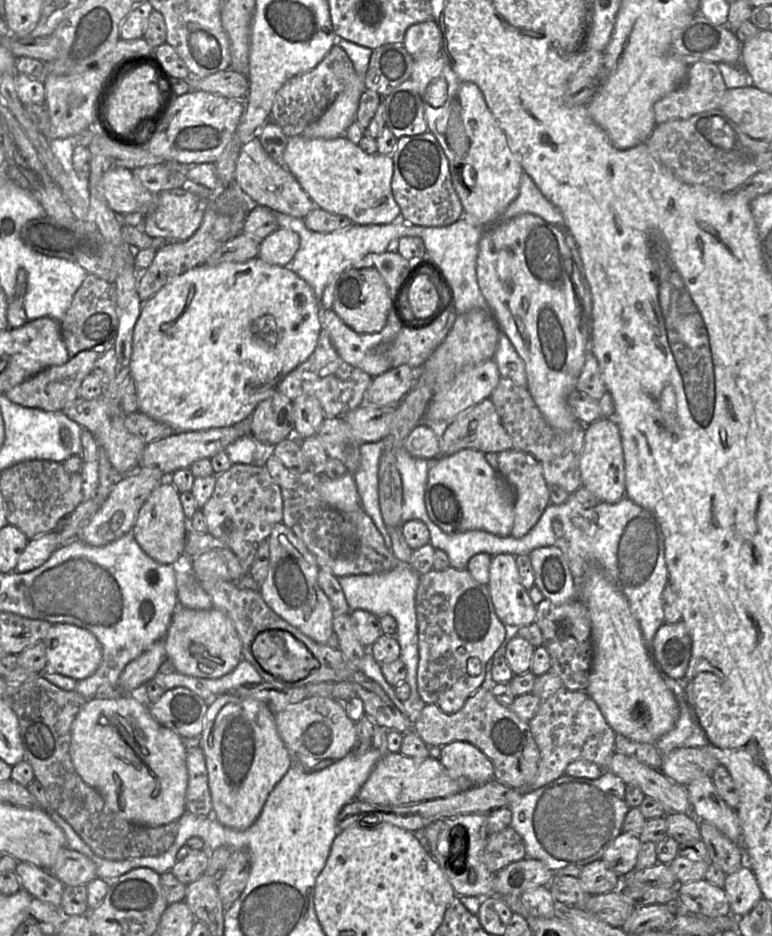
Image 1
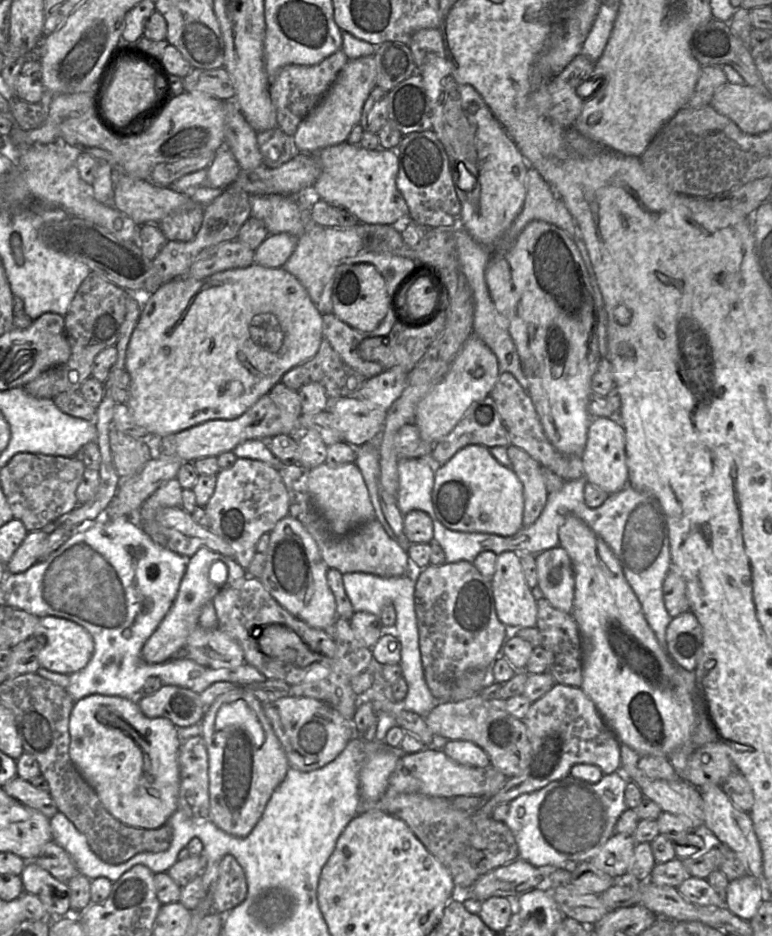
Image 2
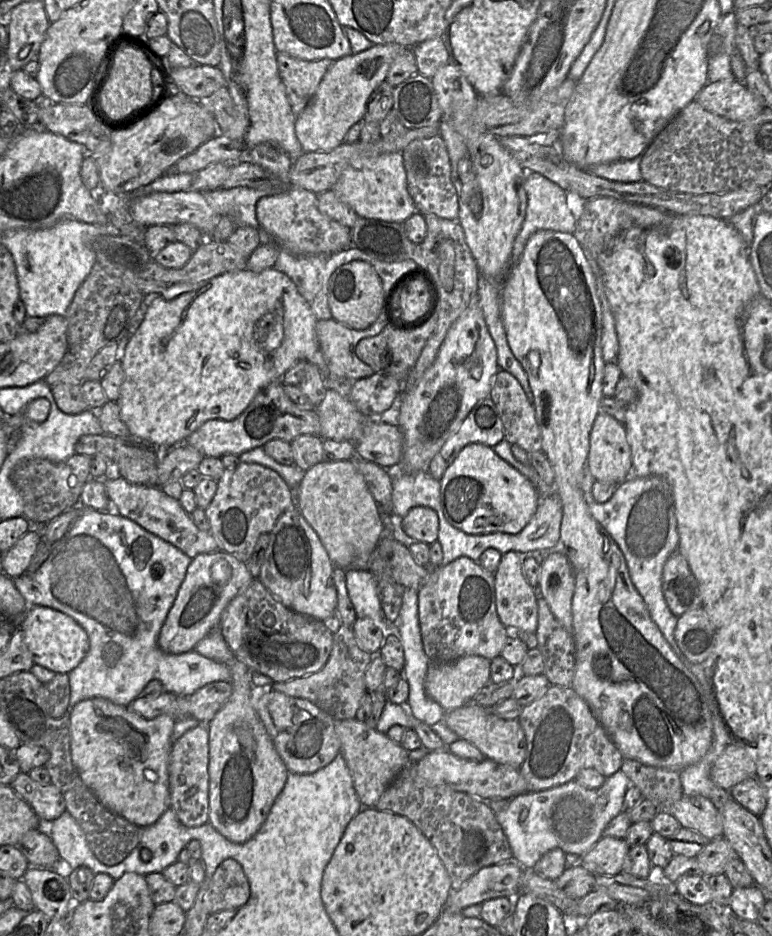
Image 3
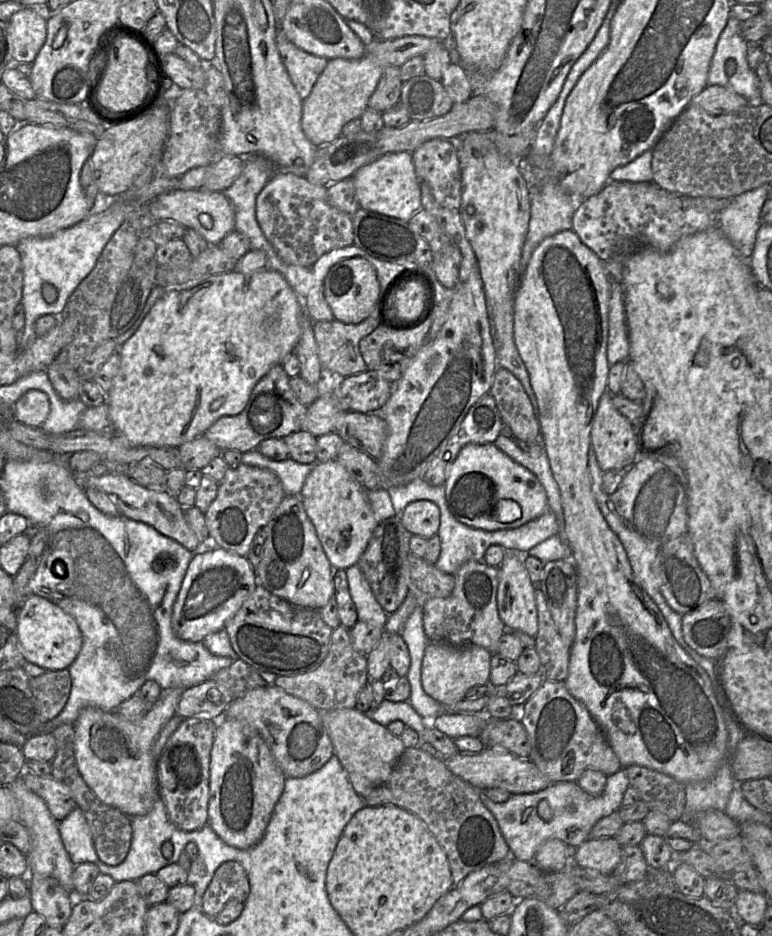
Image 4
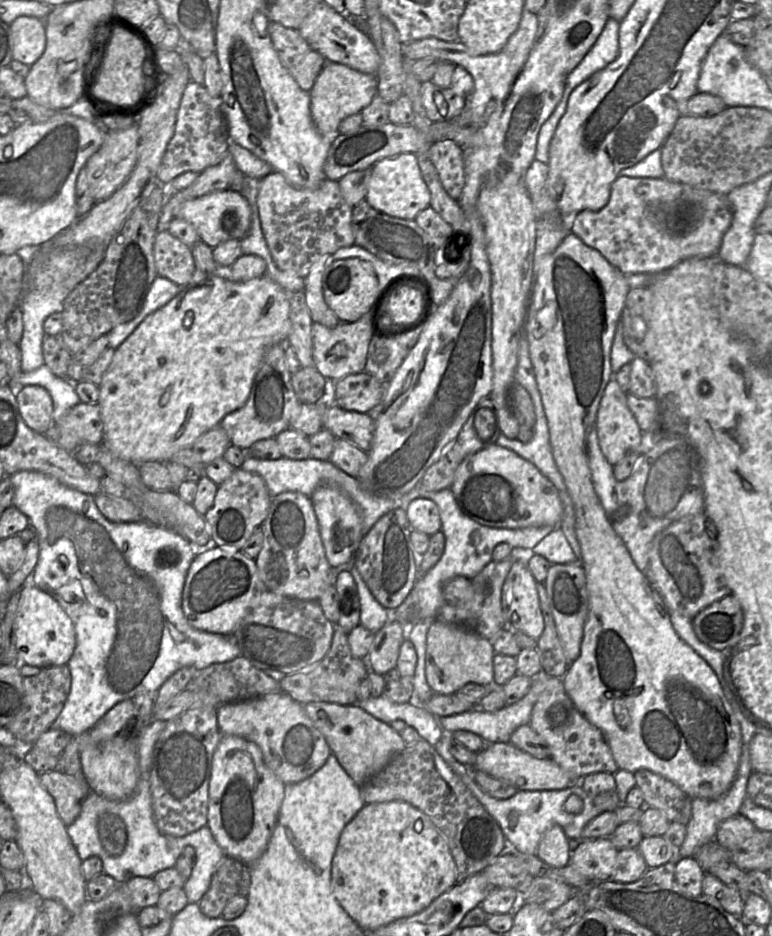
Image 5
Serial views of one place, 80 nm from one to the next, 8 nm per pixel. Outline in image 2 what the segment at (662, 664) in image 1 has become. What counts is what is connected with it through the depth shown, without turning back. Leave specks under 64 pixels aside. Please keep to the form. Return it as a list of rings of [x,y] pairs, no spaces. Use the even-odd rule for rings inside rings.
[[[691,610],[672,618],[666,631],[666,650],[676,664],[685,670],[694,671],[702,642],[702,627]]]

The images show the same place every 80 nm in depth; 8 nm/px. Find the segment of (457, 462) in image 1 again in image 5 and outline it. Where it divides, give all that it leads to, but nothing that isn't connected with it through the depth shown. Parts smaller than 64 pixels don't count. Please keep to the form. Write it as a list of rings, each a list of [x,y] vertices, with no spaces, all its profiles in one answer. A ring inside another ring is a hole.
[[[492,444],[467,456],[450,487],[461,512],[475,522],[495,528],[559,527],[563,505],[554,484],[531,462]]]

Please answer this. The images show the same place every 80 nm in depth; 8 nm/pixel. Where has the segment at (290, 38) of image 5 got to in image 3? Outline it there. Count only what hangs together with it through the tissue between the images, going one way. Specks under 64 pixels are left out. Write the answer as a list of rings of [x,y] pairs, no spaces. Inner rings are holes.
[[[277,51],[277,66],[279,75],[285,85],[289,103],[296,117],[304,111],[314,96],[323,76],[332,64],[333,60],[331,59],[307,61],[292,57],[287,53]]]

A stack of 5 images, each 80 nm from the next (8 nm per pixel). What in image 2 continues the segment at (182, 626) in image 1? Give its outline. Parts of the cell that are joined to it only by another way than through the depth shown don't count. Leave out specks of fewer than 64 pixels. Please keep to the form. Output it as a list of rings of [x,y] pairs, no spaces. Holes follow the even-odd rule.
[[[197,626],[188,636],[182,655],[211,669],[235,669],[245,663],[240,645],[219,628]]]

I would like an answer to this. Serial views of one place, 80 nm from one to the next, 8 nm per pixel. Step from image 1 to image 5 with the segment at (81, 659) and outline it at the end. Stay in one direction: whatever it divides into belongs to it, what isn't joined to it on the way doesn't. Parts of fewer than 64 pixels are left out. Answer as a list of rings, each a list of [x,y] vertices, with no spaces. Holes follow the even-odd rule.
[[[31,582],[20,589],[15,620],[16,649],[20,664],[44,668],[67,665],[76,647],[74,624],[60,604]]]

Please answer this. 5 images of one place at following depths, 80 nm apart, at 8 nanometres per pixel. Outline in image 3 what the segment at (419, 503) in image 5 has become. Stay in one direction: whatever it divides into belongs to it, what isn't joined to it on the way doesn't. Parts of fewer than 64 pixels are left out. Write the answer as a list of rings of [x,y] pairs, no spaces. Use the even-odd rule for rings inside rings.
[[[415,506],[401,519],[400,527],[407,540],[429,545],[437,540],[439,520],[432,508]]]

